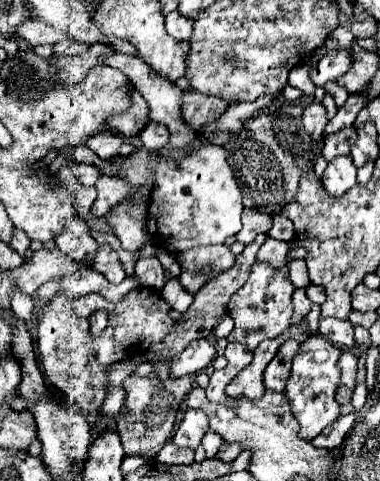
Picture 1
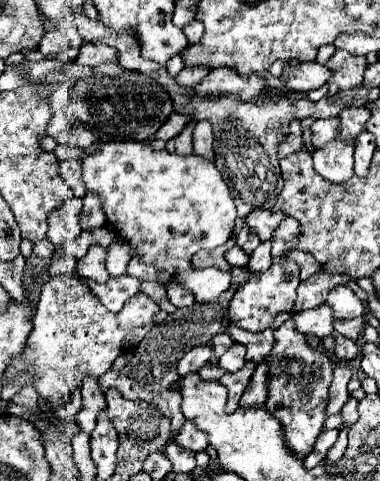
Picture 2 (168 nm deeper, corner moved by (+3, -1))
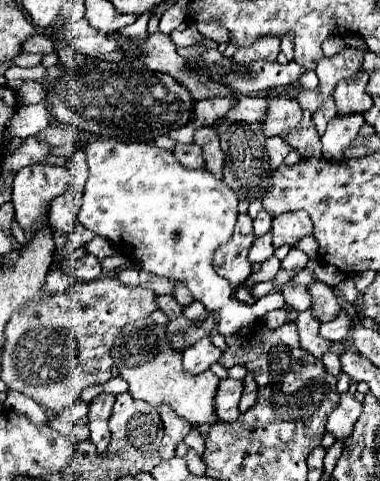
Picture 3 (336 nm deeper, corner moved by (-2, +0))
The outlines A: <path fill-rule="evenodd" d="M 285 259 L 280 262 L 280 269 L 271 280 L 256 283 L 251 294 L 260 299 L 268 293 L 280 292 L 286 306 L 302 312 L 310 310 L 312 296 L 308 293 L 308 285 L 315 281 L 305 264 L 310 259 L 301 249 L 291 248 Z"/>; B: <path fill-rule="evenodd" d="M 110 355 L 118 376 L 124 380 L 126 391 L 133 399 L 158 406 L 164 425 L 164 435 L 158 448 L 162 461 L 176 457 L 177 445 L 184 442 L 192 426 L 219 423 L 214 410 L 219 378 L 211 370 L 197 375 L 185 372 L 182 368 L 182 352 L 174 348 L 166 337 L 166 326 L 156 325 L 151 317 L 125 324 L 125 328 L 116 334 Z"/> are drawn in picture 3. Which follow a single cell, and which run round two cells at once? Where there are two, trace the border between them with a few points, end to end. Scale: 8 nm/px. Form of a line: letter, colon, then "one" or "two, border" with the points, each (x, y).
A: two, border (303, 270), (300, 270), (293, 276), (280, 291)
B: two, border (158, 406), (160, 404), (168, 404), (192, 425)

